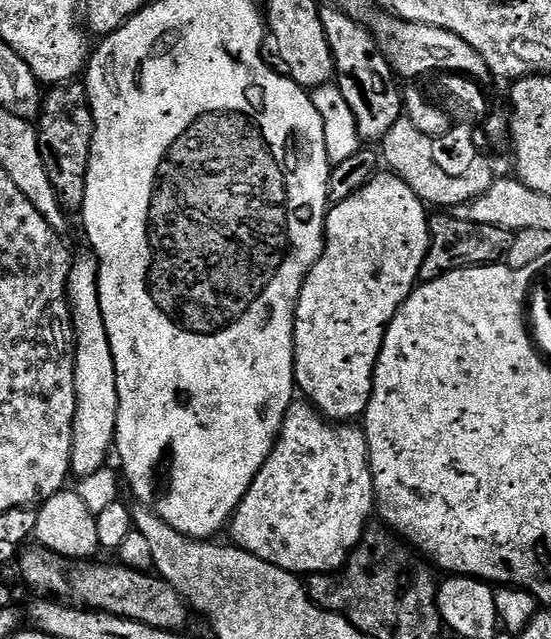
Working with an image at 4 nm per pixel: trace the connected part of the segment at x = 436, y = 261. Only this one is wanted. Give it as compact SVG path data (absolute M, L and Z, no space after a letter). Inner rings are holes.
M438 211L430 217L430 246L422 264L422 281L434 281L457 269L468 269L472 265L497 266L505 258L510 238L509 229L492 227L484 223L468 223L456 219L449 212Z

